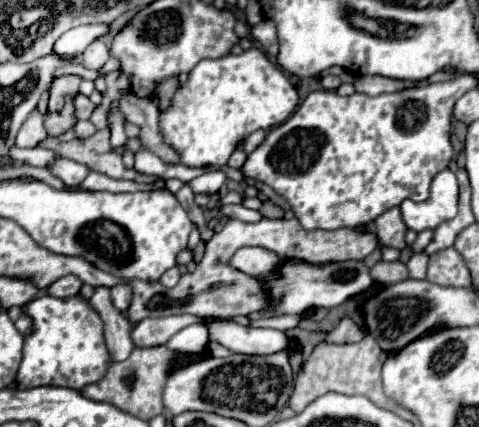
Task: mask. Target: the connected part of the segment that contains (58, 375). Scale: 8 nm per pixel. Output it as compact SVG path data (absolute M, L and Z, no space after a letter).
M42 296L28 302L22 308L24 314L32 316L34 332L24 338L22 362L16 380L18 388L36 386L66 386L82 390L104 376L108 364L112 362L104 344L104 334L100 316L92 312L88 300L74 296L72 300L56 300L54 296Z

